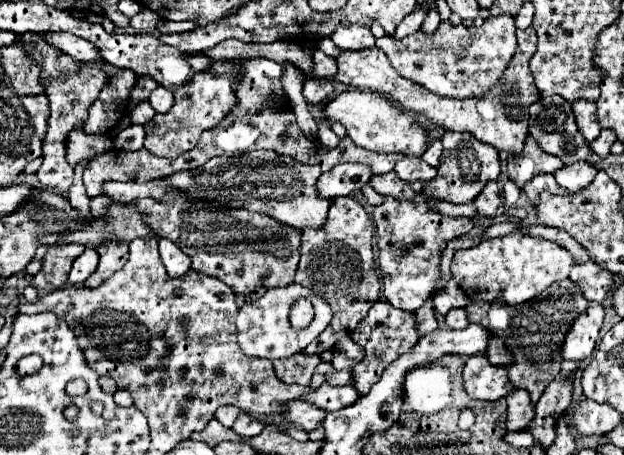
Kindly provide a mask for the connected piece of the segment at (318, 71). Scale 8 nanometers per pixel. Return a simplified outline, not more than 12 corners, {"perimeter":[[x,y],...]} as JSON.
{"perimeter":[[314,50],[314,74],[334,78],[334,58]]}

